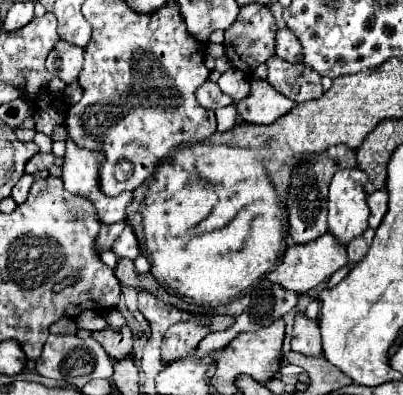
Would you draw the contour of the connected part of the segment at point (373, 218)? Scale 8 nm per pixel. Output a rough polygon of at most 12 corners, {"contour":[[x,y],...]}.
{"contour":[[387,190],[367,196],[369,228],[377,228],[387,212]]}

